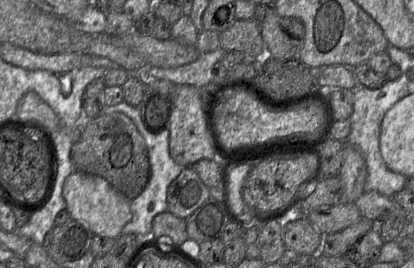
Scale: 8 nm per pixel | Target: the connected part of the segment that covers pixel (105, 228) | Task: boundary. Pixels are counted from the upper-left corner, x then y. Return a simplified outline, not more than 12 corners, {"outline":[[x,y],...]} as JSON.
{"outline":[[74,170],[62,195],[71,219],[117,239],[129,200],[96,175]]}

